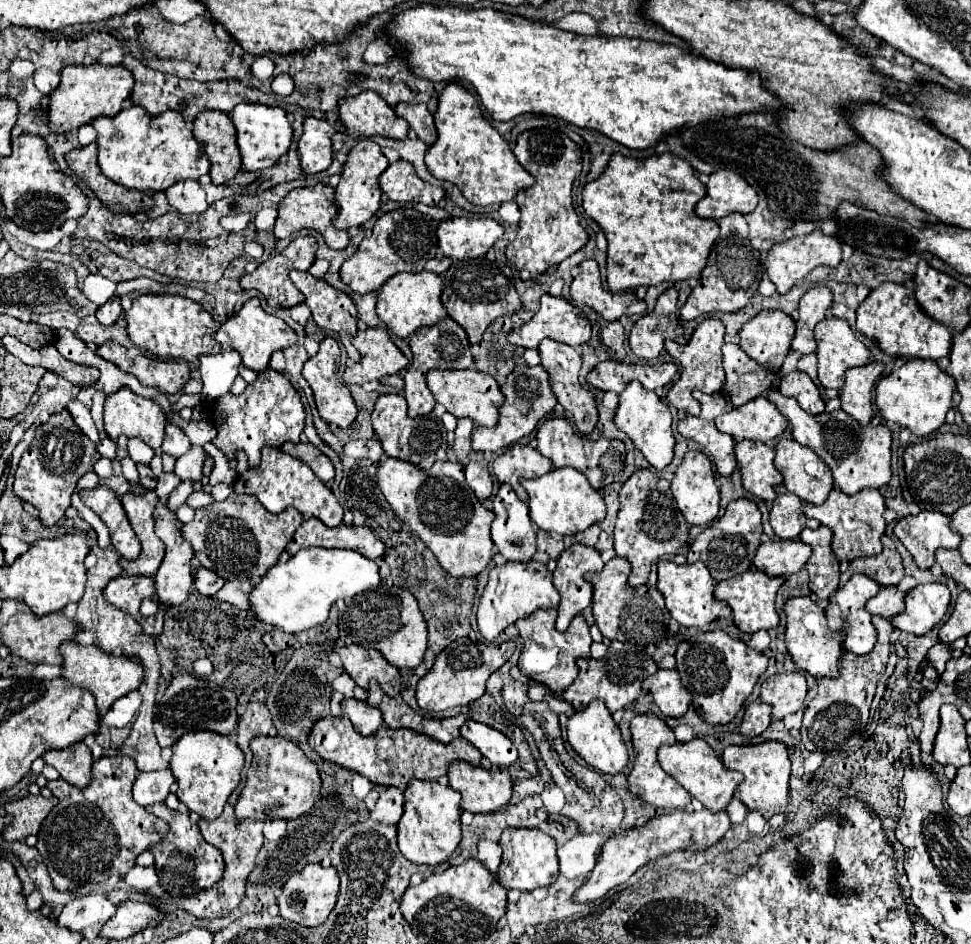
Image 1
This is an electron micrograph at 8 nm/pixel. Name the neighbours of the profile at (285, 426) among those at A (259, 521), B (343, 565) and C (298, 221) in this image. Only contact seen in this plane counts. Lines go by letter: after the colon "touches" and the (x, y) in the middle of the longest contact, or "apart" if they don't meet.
A: apart
B: apart
C: apart

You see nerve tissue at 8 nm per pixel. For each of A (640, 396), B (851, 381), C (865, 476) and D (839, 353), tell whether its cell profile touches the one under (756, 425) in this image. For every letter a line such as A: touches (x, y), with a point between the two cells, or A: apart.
A: apart
B: apart
C: touches (778, 409)
D: apart

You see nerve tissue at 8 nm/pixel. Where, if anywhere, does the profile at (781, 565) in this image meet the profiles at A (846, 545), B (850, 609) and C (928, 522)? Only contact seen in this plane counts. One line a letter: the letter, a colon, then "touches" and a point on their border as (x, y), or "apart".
A: apart
B: apart
C: apart

